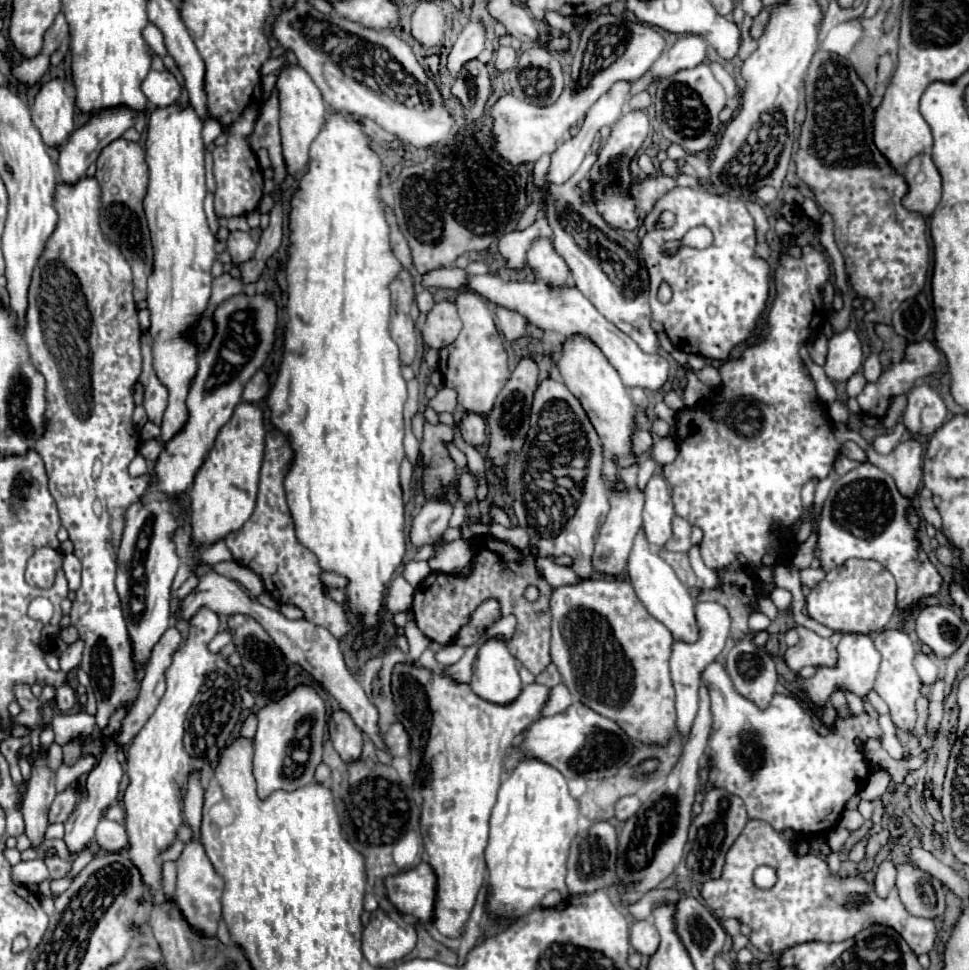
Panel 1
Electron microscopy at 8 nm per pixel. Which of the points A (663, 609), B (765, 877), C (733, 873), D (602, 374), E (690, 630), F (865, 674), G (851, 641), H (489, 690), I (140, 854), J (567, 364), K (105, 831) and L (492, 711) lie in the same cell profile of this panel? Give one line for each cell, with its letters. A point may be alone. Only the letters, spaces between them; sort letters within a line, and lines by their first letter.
A E
B
C
D J
F G
H
I
K
L

